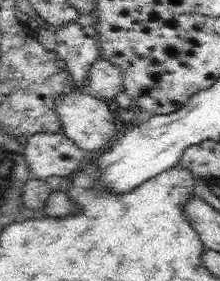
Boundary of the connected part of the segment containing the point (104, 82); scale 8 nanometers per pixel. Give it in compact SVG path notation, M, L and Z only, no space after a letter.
M99 56L89 68L84 88L95 98L113 101L117 94L124 90L121 69Z

